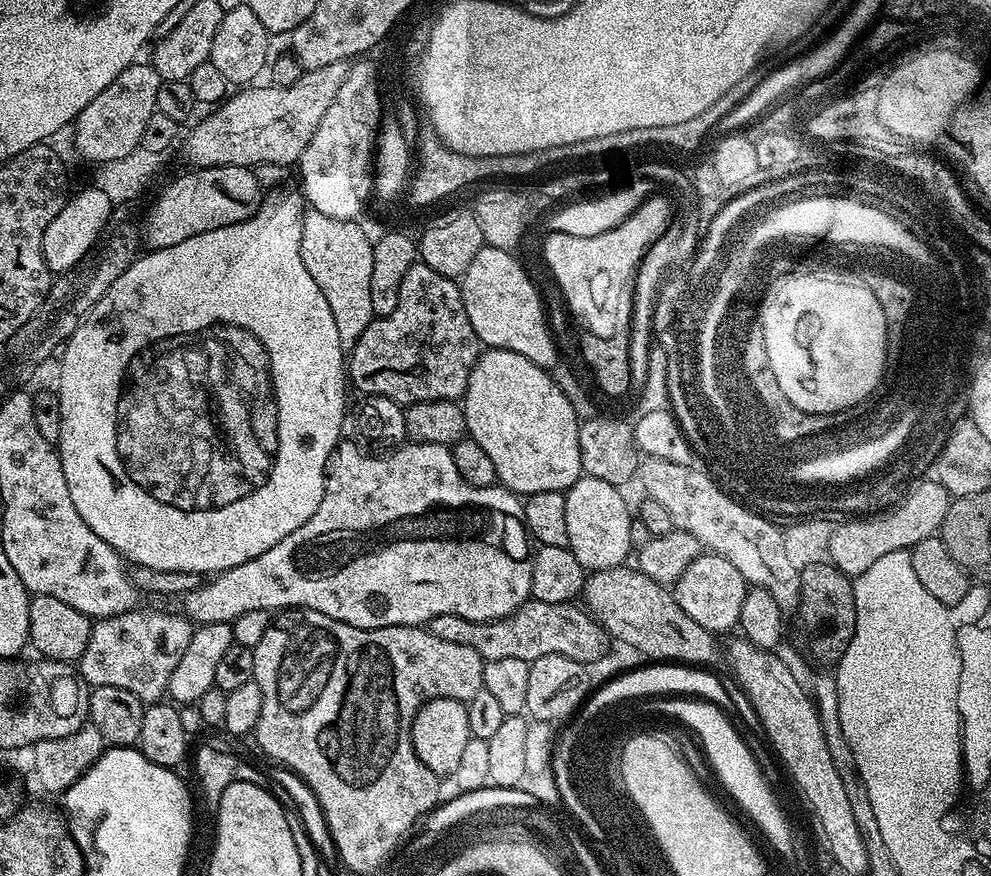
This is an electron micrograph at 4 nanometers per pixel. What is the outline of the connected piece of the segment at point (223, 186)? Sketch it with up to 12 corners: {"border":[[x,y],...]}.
{"border":[[251,168],[188,170],[148,212],[149,249],[250,218]]}

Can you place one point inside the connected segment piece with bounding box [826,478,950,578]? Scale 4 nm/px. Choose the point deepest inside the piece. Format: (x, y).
(853, 547)

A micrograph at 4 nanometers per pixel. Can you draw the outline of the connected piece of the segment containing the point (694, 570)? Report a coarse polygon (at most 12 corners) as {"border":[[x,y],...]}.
{"border":[[697,554],[674,585],[707,632],[740,623],[750,585],[733,563]]}

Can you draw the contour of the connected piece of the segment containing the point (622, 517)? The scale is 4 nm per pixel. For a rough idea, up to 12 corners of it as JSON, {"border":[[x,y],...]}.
{"border":[[581,474],[564,493],[568,548],[589,573],[633,555],[619,487]]}

